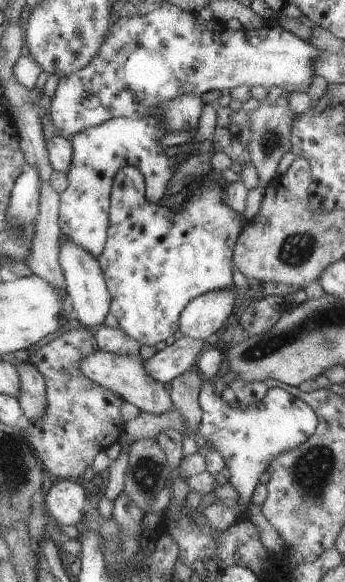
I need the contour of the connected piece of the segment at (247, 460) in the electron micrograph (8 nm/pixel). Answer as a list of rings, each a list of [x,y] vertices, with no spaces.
[[[202,383],[197,401],[201,410],[201,423],[197,434],[206,440],[225,462],[230,472],[229,485],[237,492],[232,512],[237,519],[247,518],[252,491],[263,480],[269,462],[284,451],[299,447],[307,441],[317,427],[317,418],[301,399],[290,396],[284,387],[270,388],[264,398],[254,406],[230,408],[212,393],[212,384]]]

